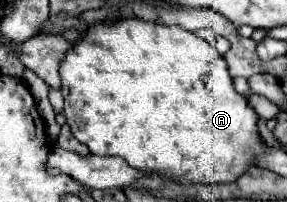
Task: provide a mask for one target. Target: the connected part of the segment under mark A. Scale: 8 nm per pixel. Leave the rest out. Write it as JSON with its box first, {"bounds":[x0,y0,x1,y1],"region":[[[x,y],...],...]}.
{"bounds":[59,16,263,184],"region":[[[137,16],[121,18],[111,24],[97,24],[91,30],[85,30],[81,34],[81,40],[73,44],[73,50],[67,50],[61,66],[59,66],[59,76],[61,76],[61,90],[65,96],[65,118],[67,124],[73,132],[73,136],[83,142],[93,154],[101,156],[121,156],[127,160],[129,166],[137,170],[147,170],[147,172],[159,172],[167,178],[175,178],[179,182],[203,182],[203,184],[223,184],[223,182],[233,182],[239,178],[249,166],[255,164],[255,156],[263,152],[263,144],[259,138],[257,130],[257,114],[247,106],[247,98],[237,94],[233,88],[233,78],[227,72],[227,62],[223,56],[209,46],[203,38],[199,38],[193,32],[187,32],[177,26],[161,26],[159,22],[147,22]]]}

